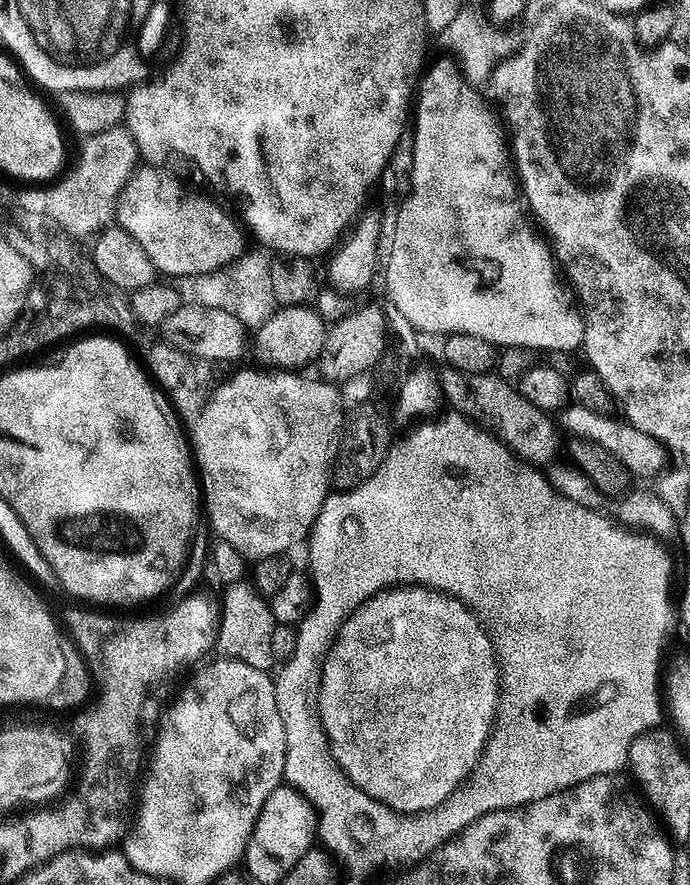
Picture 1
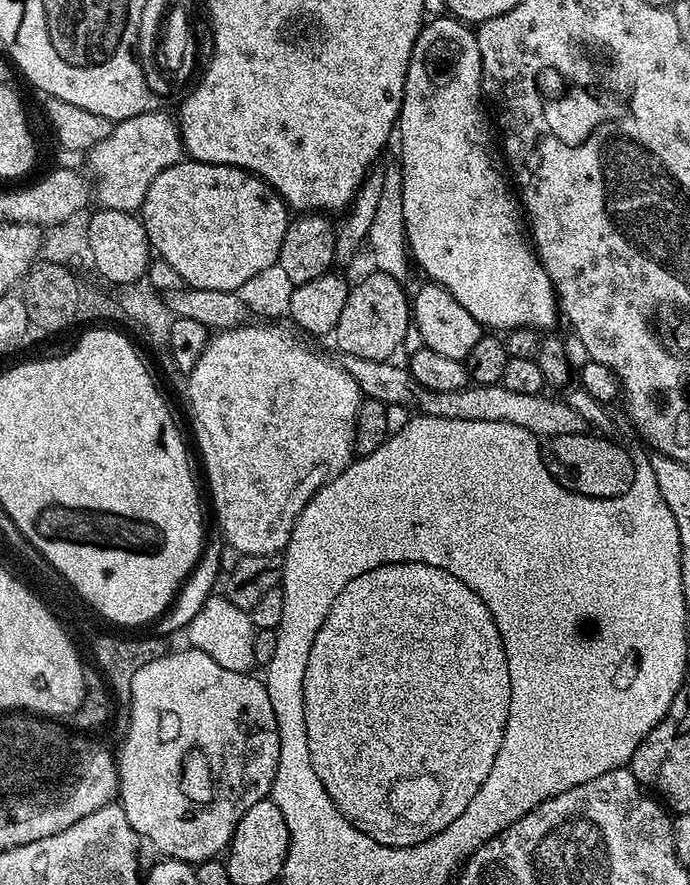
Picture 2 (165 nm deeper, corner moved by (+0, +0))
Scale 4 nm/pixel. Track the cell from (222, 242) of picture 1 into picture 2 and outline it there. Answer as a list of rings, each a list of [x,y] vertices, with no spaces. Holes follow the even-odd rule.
[[[184,158],[181,159],[179,164],[162,170],[158,174],[158,178],[154,178],[154,182],[150,182],[150,190],[146,190],[144,205],[138,209],[138,215],[144,221],[144,229],[148,235],[151,251],[159,259],[170,262],[170,266],[174,266],[174,270],[178,270],[178,274],[183,278],[187,287],[236,292],[244,283],[249,282],[260,271],[266,271],[268,267],[274,267],[278,264],[282,238],[288,229],[290,209],[285,204],[284,199],[277,192],[274,192],[270,185],[264,183],[260,177],[254,176],[250,172],[245,172],[242,168],[226,166],[225,164],[203,164],[191,158]]]

